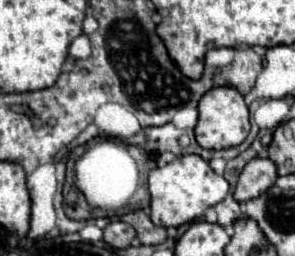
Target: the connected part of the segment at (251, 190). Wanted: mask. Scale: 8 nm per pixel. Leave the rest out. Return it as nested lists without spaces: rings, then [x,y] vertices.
[[[252,159],[240,173],[234,199],[238,199],[238,203],[256,199],[274,185],[276,177],[276,165],[270,159]]]

